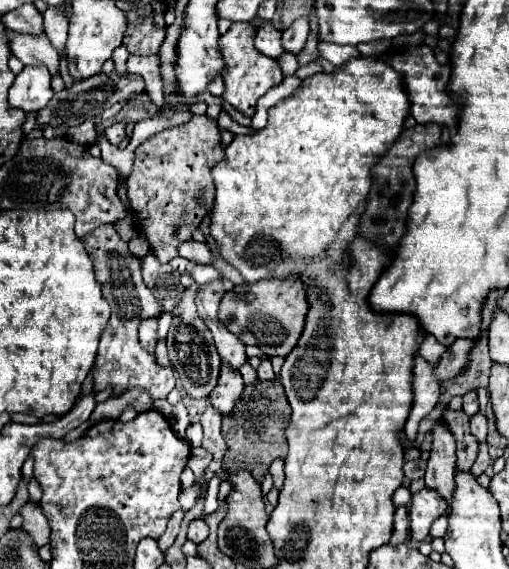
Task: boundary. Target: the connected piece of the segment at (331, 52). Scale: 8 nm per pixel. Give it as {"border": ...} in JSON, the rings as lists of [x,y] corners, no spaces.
{"border":[[[327,42],[319,44],[319,52],[335,68],[341,68],[345,62],[349,62],[355,56],[359,56],[359,50],[355,46],[335,46],[335,44],[327,44]]]}

